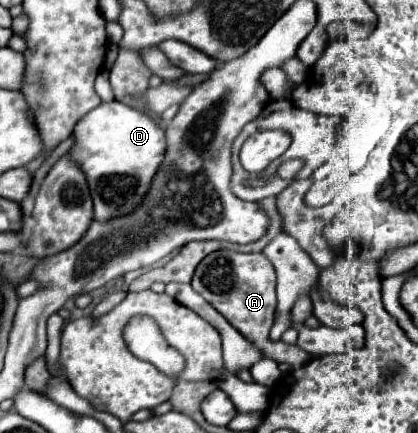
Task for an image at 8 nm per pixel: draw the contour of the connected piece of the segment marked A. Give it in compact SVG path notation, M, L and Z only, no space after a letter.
M219 250L219 252L211 252L211 256L205 256L201 262L199 262L199 268L195 270L195 276L191 280L191 286L195 288L195 292L199 292L215 310L219 310L233 328L237 328L257 350L265 352L269 358L277 360L277 362L287 362L291 366L301 366L303 362L309 360L309 354L307 352L291 352L289 348L293 346L287 346L283 342L271 342L269 340L269 330L273 326L273 320L275 320L275 270L273 270L273 264L269 262L269 258L259 252L259 254L241 254L241 252L233 252L233 250Z

